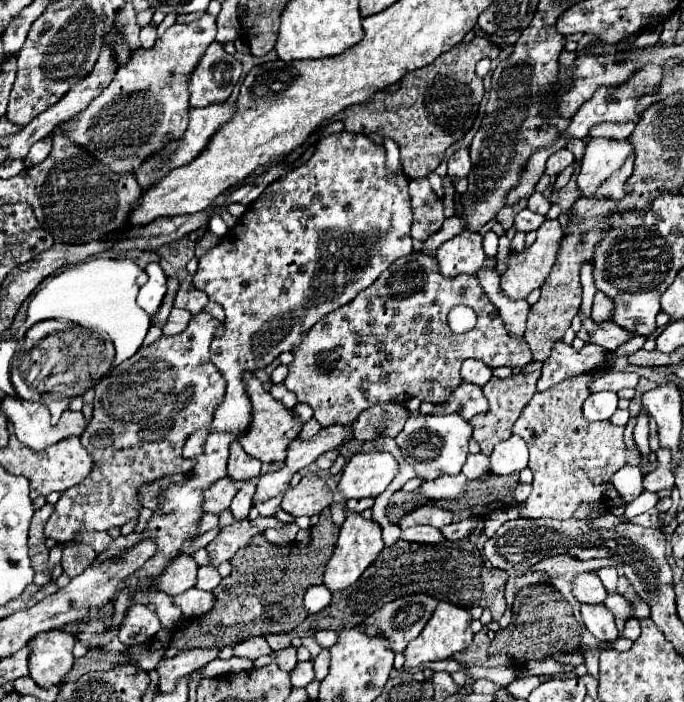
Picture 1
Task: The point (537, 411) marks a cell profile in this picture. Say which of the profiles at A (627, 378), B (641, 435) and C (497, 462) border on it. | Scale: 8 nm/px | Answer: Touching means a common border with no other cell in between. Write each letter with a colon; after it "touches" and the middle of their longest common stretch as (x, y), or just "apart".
A: touches (591, 381)
B: touches (641, 451)
C: touches (526, 445)

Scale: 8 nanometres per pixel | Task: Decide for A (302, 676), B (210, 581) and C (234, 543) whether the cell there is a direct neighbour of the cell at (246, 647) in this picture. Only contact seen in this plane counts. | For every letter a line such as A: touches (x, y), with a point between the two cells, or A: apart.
A: apart
B: apart
C: apart

